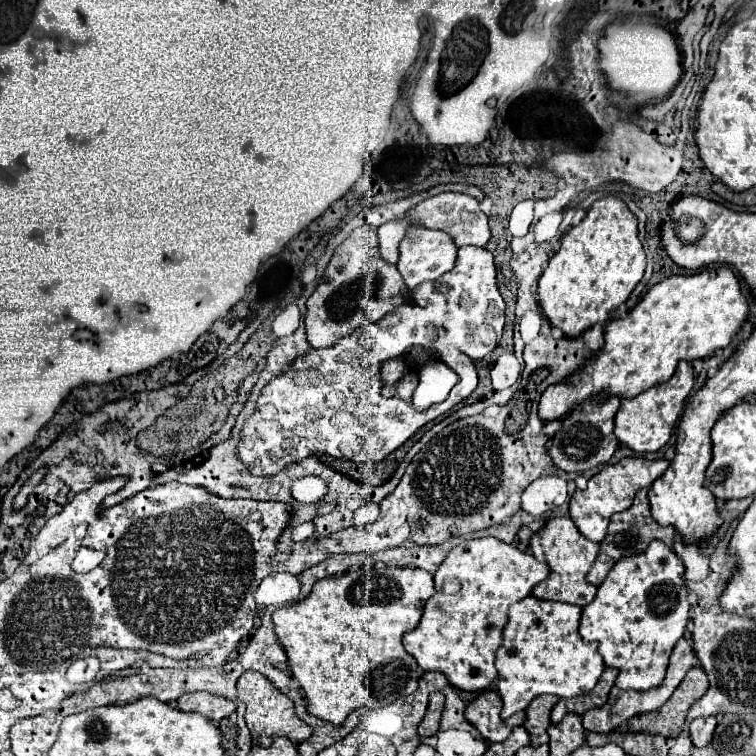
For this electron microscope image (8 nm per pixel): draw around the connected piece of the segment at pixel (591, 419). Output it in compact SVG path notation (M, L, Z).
M611 397L605 401L587 401L579 409L575 409L569 417L565 417L561 429L549 441L547 451L553 459L553 463L567 473L569 471L581 473L581 471L593 469L601 463L607 463L619 447L619 439L613 433L613 425L615 425L613 419L619 409L619 403L621 403L619 397Z

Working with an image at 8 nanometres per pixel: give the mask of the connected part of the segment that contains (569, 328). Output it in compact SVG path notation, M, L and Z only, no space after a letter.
M617 197L597 199L587 211L585 219L571 227L561 237L561 249L549 259L547 269L539 279L539 307L553 327L559 327L567 337L579 337L585 329L595 323L605 323L613 311L627 301L631 291L643 279L645 273L645 251L637 237L637 217Z

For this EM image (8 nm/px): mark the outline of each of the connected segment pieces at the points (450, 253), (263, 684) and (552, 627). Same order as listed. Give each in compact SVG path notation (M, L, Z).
M413 225L407 229L403 241L399 243L399 263L397 269L409 289L415 289L423 281L433 281L441 277L443 273L451 271L455 265L455 255L457 255L457 245L455 241L445 235L445 231L439 229L427 229Z
M247 671L239 681L237 681L237 693L239 699L247 705L245 711L245 723L253 735L253 739L261 745L261 747L269 747L273 743L275 737L283 735L293 743L303 743L305 739L311 737L311 727L307 723L303 723L293 709L293 701L285 695L281 695L281 691L277 691L261 673L255 671Z
M525 597L517 603L511 605L509 609L509 623L503 631L503 645L497 651L495 667L499 671L499 681L497 681L497 691L503 699L503 711L501 719L509 719L513 713L523 711L537 695L557 695L557 697L579 697L583 693L589 693L595 683L599 681L605 665L603 659L597 651L597 643L583 641L579 635L579 617L581 617L581 607L579 605L569 605L569 603L557 603L557 601L543 601L535 597Z

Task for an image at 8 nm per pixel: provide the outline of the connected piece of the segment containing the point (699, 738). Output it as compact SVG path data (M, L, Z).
M697 717L691 721L689 731L691 731L691 741L695 747L705 747L711 743L713 731L715 731L717 719L715 717Z

